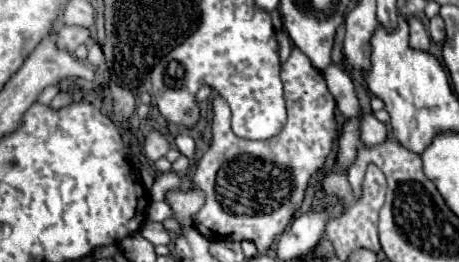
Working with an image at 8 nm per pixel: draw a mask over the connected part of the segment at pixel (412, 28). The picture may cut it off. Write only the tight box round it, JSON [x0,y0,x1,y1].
[409,18,431,50]

